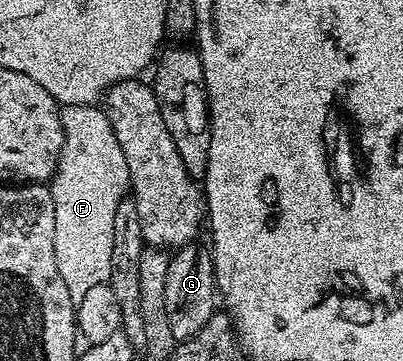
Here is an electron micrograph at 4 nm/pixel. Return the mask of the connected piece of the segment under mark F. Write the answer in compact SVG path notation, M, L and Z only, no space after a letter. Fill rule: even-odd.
M99 105L61 106L60 119L64 139L56 173L50 179L55 204L54 260L58 264L58 276L62 276L70 296L78 300L91 287L107 283L110 276L110 252L114 252L114 212L118 212L118 204L125 201L130 183L126 156L122 156L118 136L107 113Z

